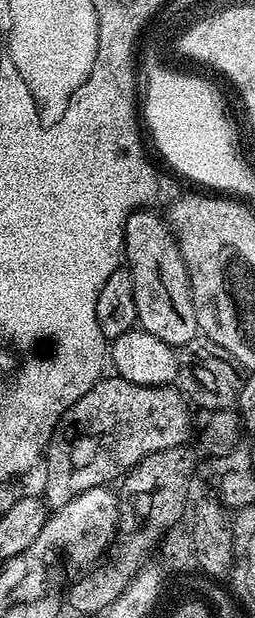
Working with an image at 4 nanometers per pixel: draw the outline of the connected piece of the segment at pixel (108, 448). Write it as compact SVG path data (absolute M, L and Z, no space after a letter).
M118 376L100 379L62 420L56 438L47 450L45 496L43 495L46 505L55 510L62 508L89 489L106 487L114 483L115 479L118 481L143 458L158 453L159 450L186 445L191 434L190 413L192 414L190 405L181 390L172 385L141 387Z

